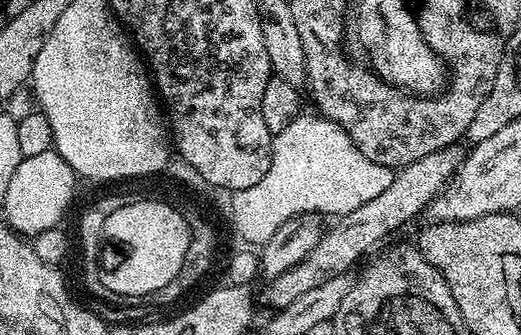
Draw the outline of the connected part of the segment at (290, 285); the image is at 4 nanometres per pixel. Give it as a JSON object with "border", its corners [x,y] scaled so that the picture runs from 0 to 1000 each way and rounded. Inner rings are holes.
{"border":[[[871,427],[862,442],[833,448],[833,460],[818,460],[818,472],[802,472],[802,484],[787,484],[787,496],[766,504],[754,522],[749,555],[741,555],[741,567],[733,567],[726,591],[687,615],[687,627],[672,627],[672,639],[651,648],[639,666],[645,672],[639,681],[635,672],[624,690],[614,719],[603,734],[603,746],[595,746],[595,758],[587,758],[587,770],[580,770],[572,794],[549,806],[537,824],[520,827],[512,839],[514,851],[507,860],[507,896],[516,907],[518,922],[536,925],[557,913],[603,854],[612,854],[643,824],[674,815],[716,749],[712,740],[720,728],[733,725],[750,693],[760,693],[774,669],[787,666],[798,642],[806,645],[820,612],[868,537],[883,490],[893,478],[893,445],[887,448],[883,439],[881,427]]]}

